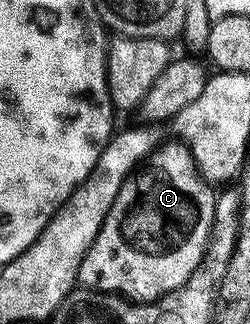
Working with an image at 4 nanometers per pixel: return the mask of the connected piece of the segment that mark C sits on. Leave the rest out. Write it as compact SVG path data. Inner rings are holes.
M186 143L159 148L160 145L147 157L143 167L133 170L122 182L118 198L114 198L114 206L110 206L102 230L98 230L98 238L94 238L86 258L82 258L78 280L83 287L121 294L133 302L156 302L186 283L202 262L208 249L208 235L212 233L217 193L212 193L213 185L204 179Z

